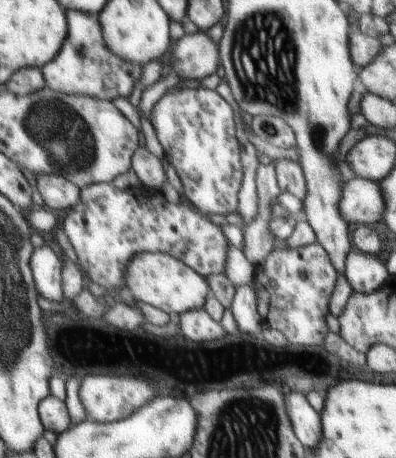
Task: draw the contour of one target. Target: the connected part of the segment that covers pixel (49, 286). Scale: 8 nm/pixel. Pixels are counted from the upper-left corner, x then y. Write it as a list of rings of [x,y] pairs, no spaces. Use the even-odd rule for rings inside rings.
[[[52,246],[36,248],[32,256],[32,272],[36,276],[36,282],[33,284],[38,288],[40,296],[53,302],[66,300],[62,290],[64,262]]]

